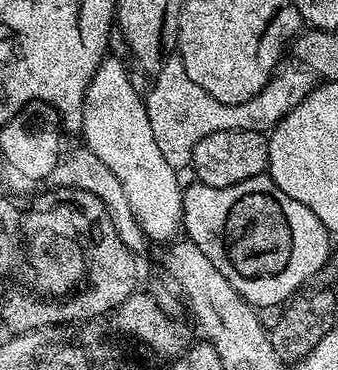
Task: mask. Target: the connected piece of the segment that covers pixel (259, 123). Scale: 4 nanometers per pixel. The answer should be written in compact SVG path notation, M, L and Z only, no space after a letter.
M171 55L153 78L154 86L150 94L147 92L144 97L148 123L152 123L152 139L156 139L160 155L168 159L175 171L182 171L185 165L187 168L191 164L196 143L208 135L216 135L216 131L256 131L269 134L316 87L316 78L309 69L303 69L297 63L289 64L283 64L252 99L239 105L229 105L220 103L220 99L212 99L204 87L196 87L196 83L188 79L188 71L184 71L182 60Z

